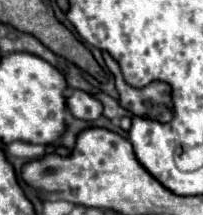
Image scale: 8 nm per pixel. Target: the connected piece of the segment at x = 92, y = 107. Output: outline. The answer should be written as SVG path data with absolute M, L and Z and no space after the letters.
M75 90L69 94L67 108L73 116L77 116L81 120L89 120L89 122L103 116L103 104L95 96L81 92L81 90Z

